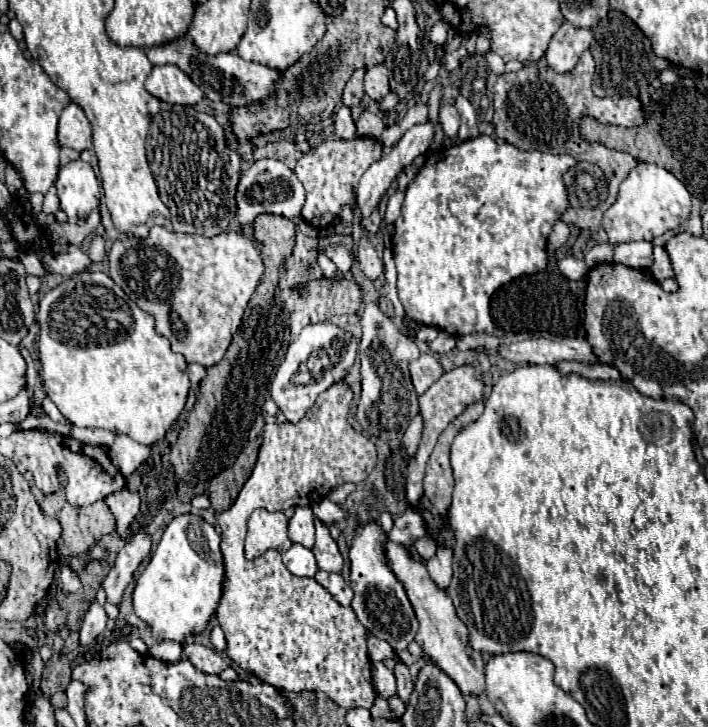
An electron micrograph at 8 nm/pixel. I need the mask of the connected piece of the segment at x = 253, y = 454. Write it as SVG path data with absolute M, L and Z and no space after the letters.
M254 435L252 439L248 439L244 451L240 451L240 455L236 457L236 463L222 471L220 475L210 479L210 493L208 499L212 503L212 509L216 513L226 511L228 507L232 507L232 503L236 501L242 485L246 483L246 479L250 477L256 459L258 459L258 449L260 449L260 437Z

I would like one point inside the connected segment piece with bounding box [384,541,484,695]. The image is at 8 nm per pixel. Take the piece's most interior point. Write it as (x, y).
(441, 634)

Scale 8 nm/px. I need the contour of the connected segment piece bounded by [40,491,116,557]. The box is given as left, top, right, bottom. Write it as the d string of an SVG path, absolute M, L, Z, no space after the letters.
M56 491L52 495L46 495L44 501L40 503L44 515L48 517L56 517L62 525L62 543L58 543L58 555L60 557L76 557L76 555L84 555L88 553L104 535L112 533L116 529L116 521L112 511L108 509L108 505L104 501L96 501L94 505L88 507L72 507L62 491Z

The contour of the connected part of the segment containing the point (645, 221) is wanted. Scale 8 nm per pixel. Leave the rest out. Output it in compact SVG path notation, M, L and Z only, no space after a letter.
M638 163L636 169L620 183L616 203L604 213L602 227L608 233L608 241L592 247L585 255L585 263L592 269L596 265L613 263L612 243L630 243L630 241L652 241L654 237L666 233L668 229L676 229L682 221L690 217L692 197L684 183L676 179L670 171L652 165Z

